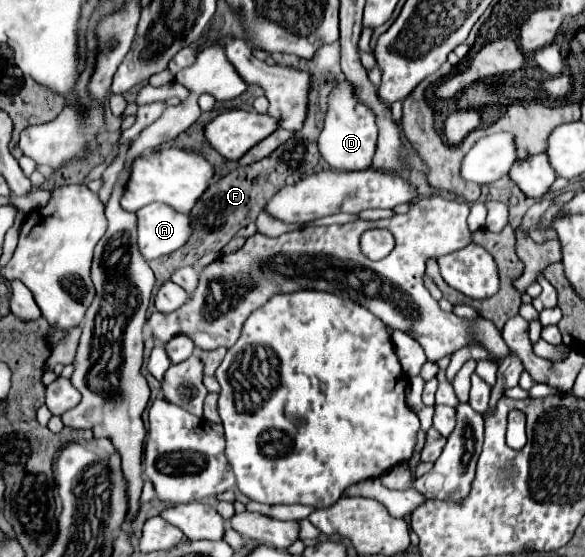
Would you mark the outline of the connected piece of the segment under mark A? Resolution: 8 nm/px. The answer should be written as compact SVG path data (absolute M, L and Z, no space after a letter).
M165 203L145 205L135 215L139 251L147 261L177 251L191 235L191 219Z

